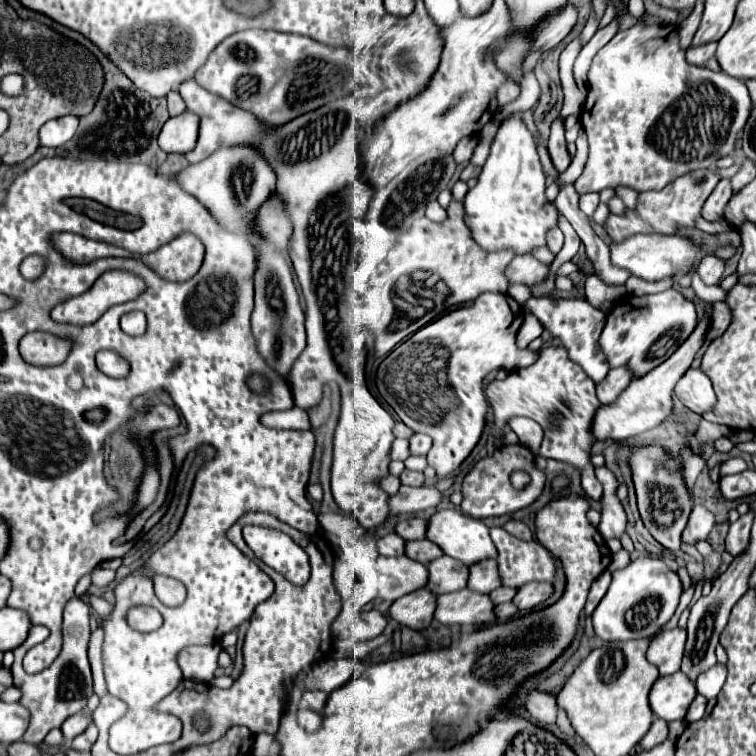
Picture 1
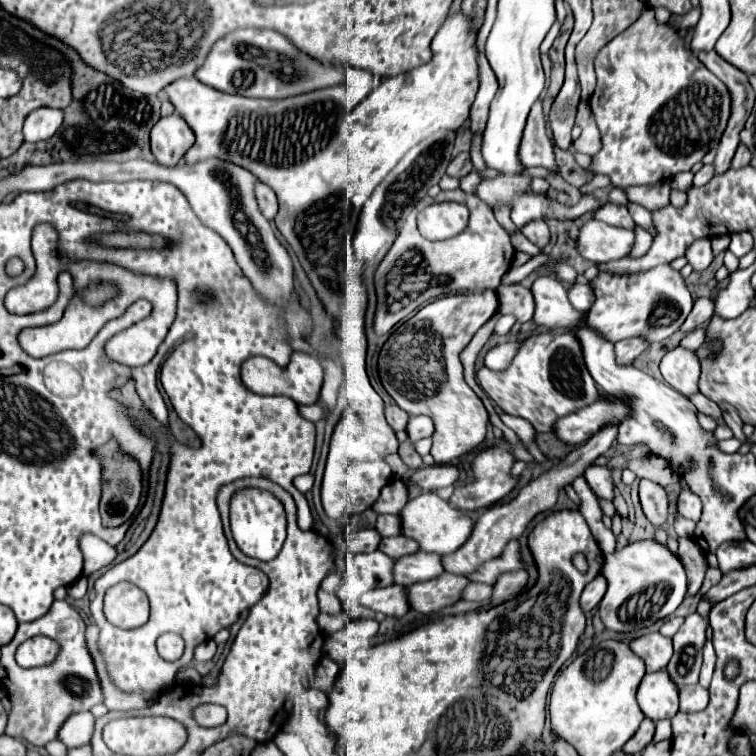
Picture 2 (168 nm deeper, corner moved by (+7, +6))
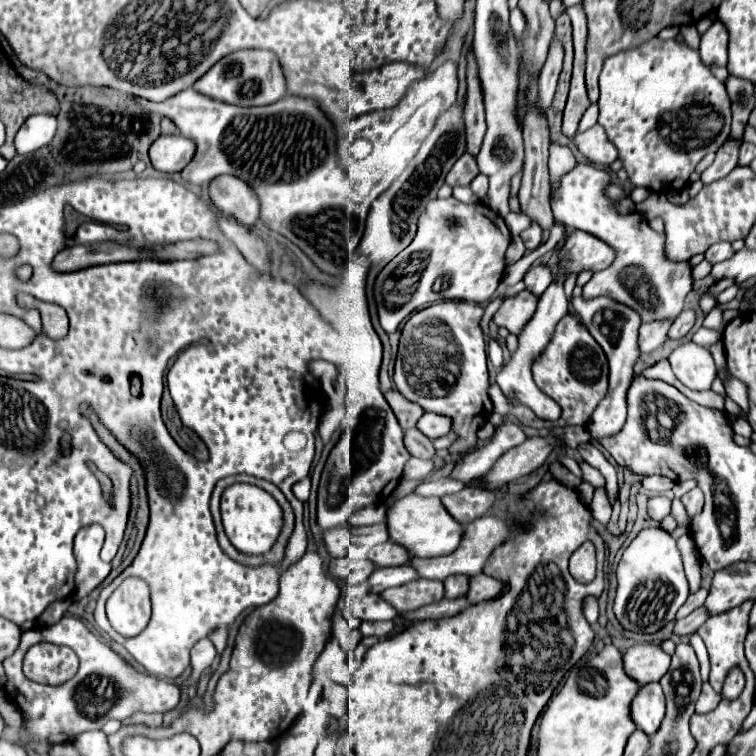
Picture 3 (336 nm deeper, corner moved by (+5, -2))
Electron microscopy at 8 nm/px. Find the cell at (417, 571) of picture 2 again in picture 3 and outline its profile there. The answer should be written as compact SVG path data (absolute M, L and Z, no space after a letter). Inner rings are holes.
M403 564L403 566L395 566L395 568L375 568L375 572L367 580L367 584L369 584L369 592L381 594L387 588L407 584L415 578L419 578L415 568L409 564Z

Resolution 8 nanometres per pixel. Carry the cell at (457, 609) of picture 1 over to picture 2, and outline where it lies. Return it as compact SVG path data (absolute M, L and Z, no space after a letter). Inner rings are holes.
M443 572L443 576L439 576L437 580L409 586L407 588L409 604L413 610L421 614L437 614L443 608L459 602L461 592L465 590L467 584L469 580L465 576Z

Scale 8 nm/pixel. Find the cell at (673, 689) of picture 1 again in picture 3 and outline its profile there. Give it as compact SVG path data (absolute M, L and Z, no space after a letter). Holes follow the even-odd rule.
M657 682L641 686L631 702L631 720L645 734L655 734L665 716L665 696Z

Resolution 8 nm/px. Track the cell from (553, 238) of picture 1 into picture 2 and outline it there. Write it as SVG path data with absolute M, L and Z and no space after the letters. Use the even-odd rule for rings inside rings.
M543 220L529 222L525 228L521 228L521 232L523 232L523 234L525 234L533 244L537 244L539 248L545 248L545 246L551 242L549 226L547 226Z

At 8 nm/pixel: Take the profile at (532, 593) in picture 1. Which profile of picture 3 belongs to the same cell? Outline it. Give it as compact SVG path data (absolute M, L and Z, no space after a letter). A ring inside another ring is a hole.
M479 574L479 576L471 576L471 584L467 590L467 600L471 604L477 602L485 602L485 600L493 600L503 592L503 584L491 576Z

